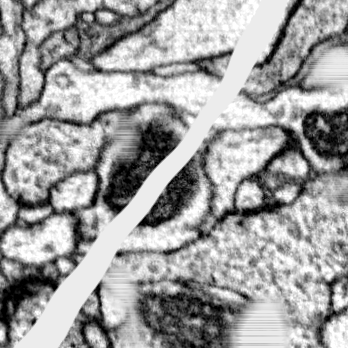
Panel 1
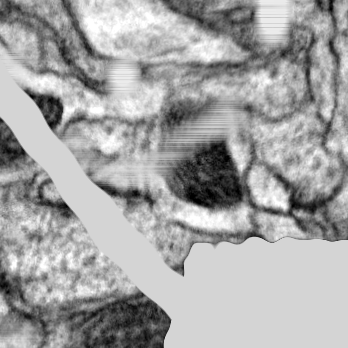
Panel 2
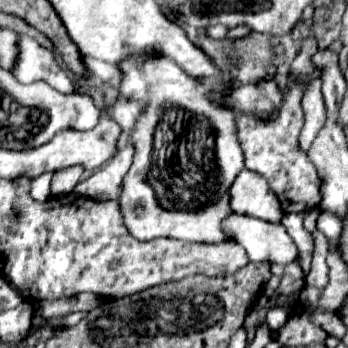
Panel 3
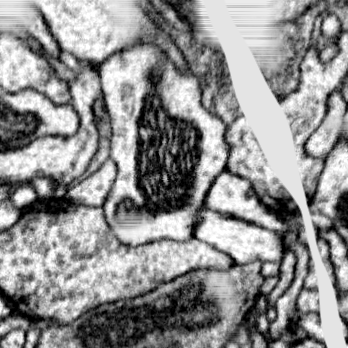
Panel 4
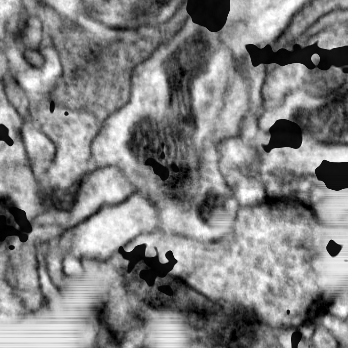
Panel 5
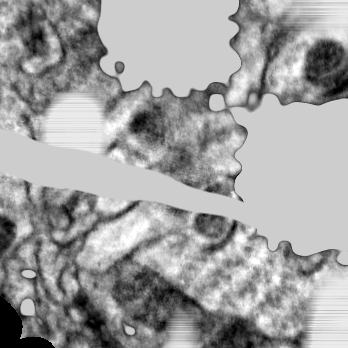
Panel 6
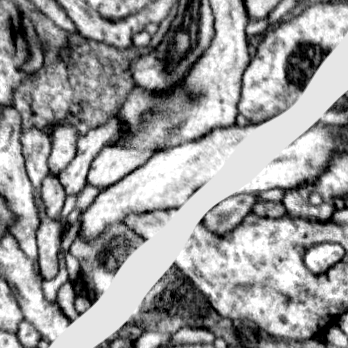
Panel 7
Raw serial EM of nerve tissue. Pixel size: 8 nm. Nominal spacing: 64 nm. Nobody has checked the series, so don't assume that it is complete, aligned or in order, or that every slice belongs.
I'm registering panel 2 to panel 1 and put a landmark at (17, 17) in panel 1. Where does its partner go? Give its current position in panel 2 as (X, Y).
(335, 10)

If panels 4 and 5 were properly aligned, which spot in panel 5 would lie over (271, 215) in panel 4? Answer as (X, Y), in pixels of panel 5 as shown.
(69, 213)

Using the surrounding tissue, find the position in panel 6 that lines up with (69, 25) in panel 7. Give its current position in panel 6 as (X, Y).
(84, 25)

